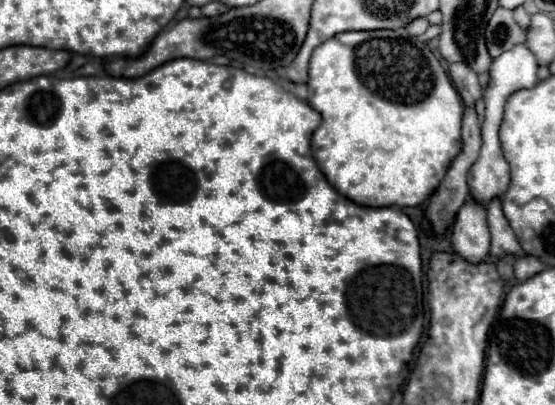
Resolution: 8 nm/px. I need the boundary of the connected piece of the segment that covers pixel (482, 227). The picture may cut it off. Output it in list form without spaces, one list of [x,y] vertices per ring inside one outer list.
[[[468,200],[454,222],[452,248],[466,262],[484,262],[490,250],[490,232],[486,226],[486,208]]]

